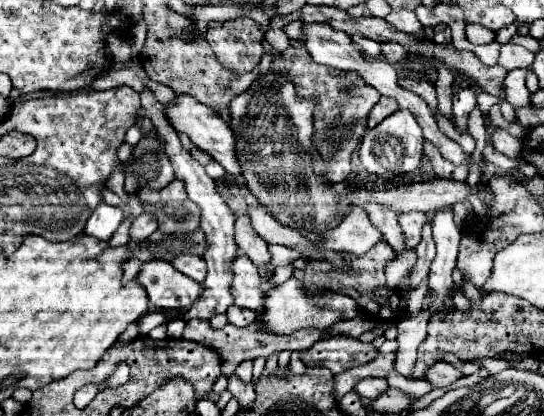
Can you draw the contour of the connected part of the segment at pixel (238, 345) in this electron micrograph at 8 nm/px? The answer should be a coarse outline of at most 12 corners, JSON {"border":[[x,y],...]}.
{"border":[[190,319],[182,337],[216,349],[224,375],[246,359],[284,349],[302,351],[326,337],[322,329],[268,335],[230,323],[212,329]]}

